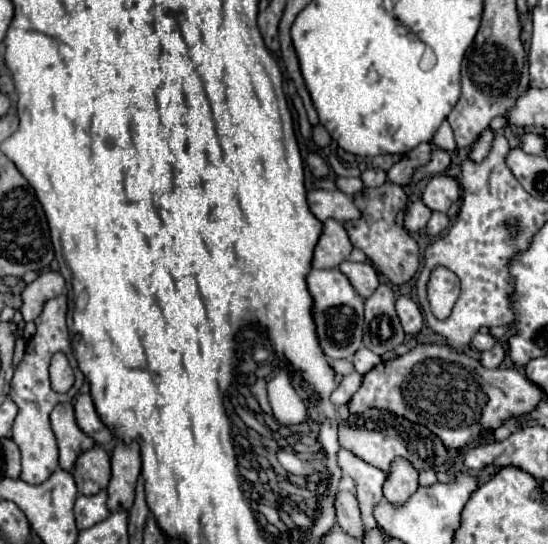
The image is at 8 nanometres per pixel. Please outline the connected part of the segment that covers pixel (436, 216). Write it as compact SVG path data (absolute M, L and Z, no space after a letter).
M433 213L431 215L431 219L429 219L429 223L427 223L427 227L425 227L425 233L429 235L429 237L437 237L437 235L441 235L445 229L447 229L447 225L449 225L449 219L447 219L447 215L445 213Z

